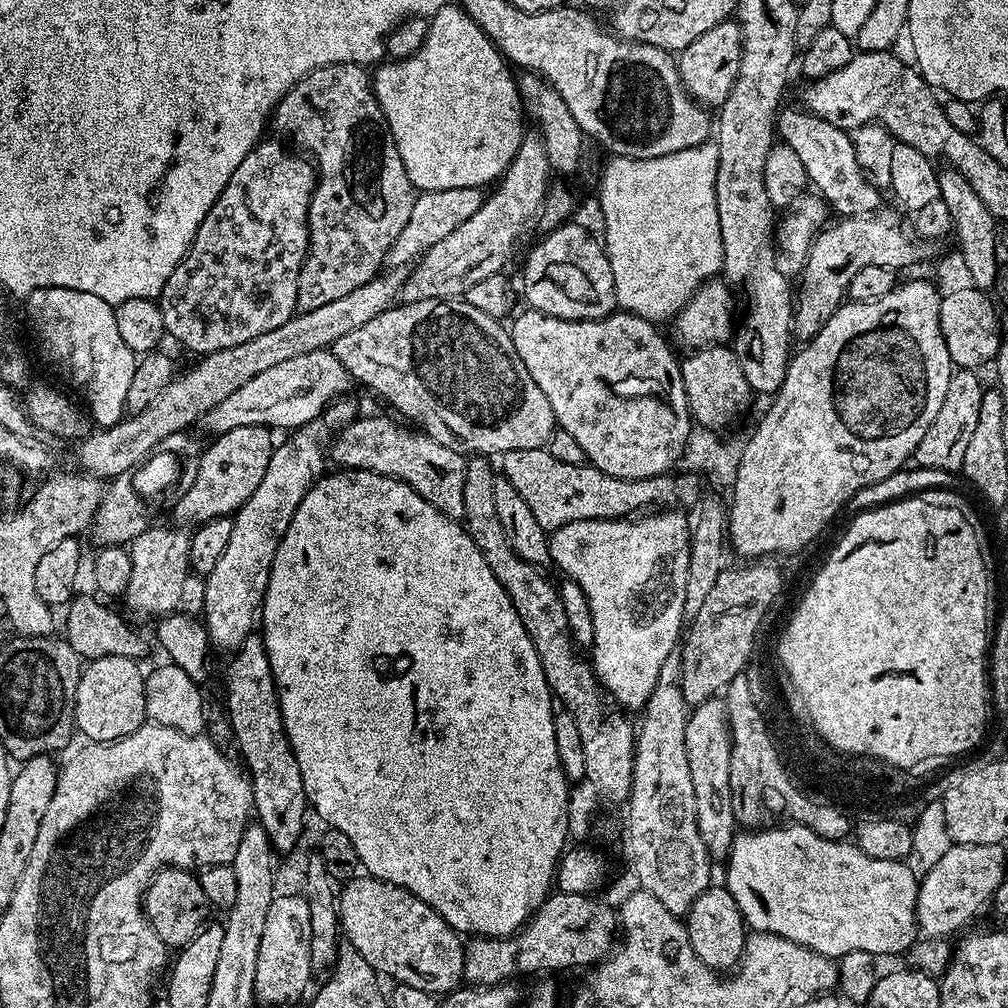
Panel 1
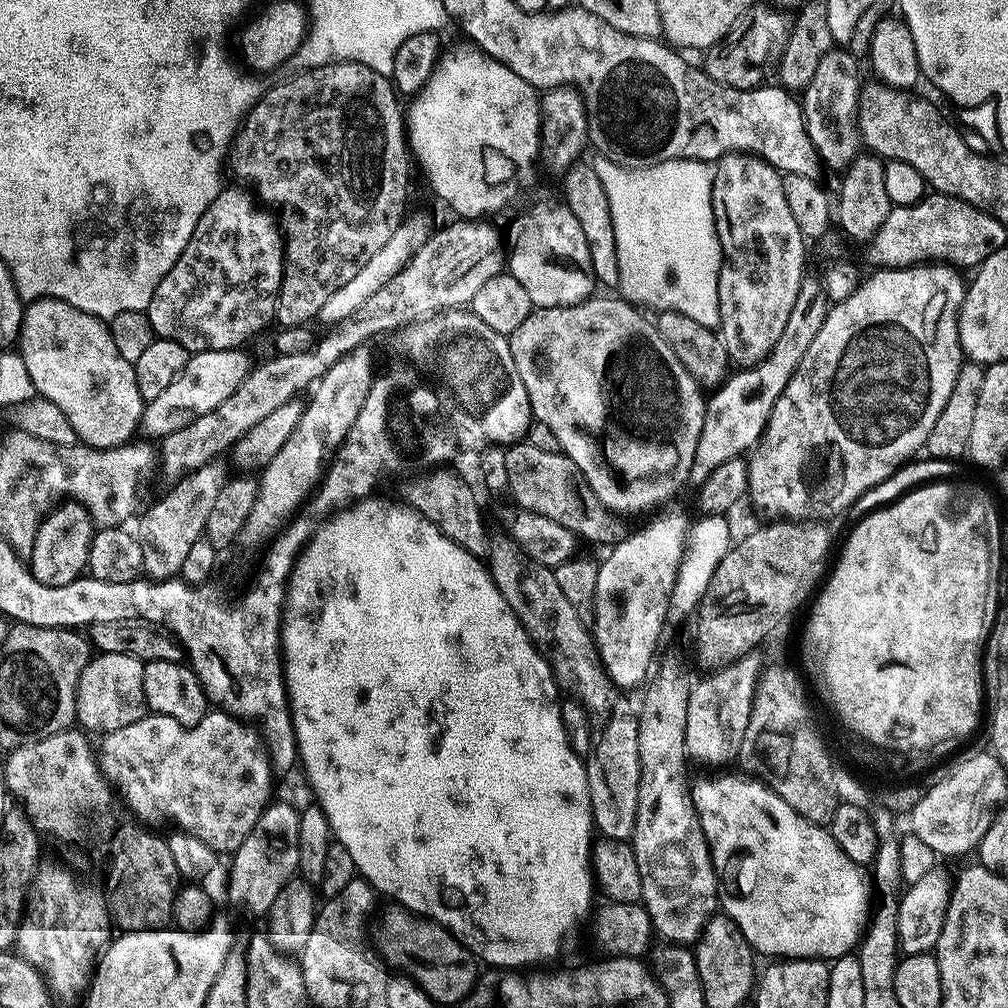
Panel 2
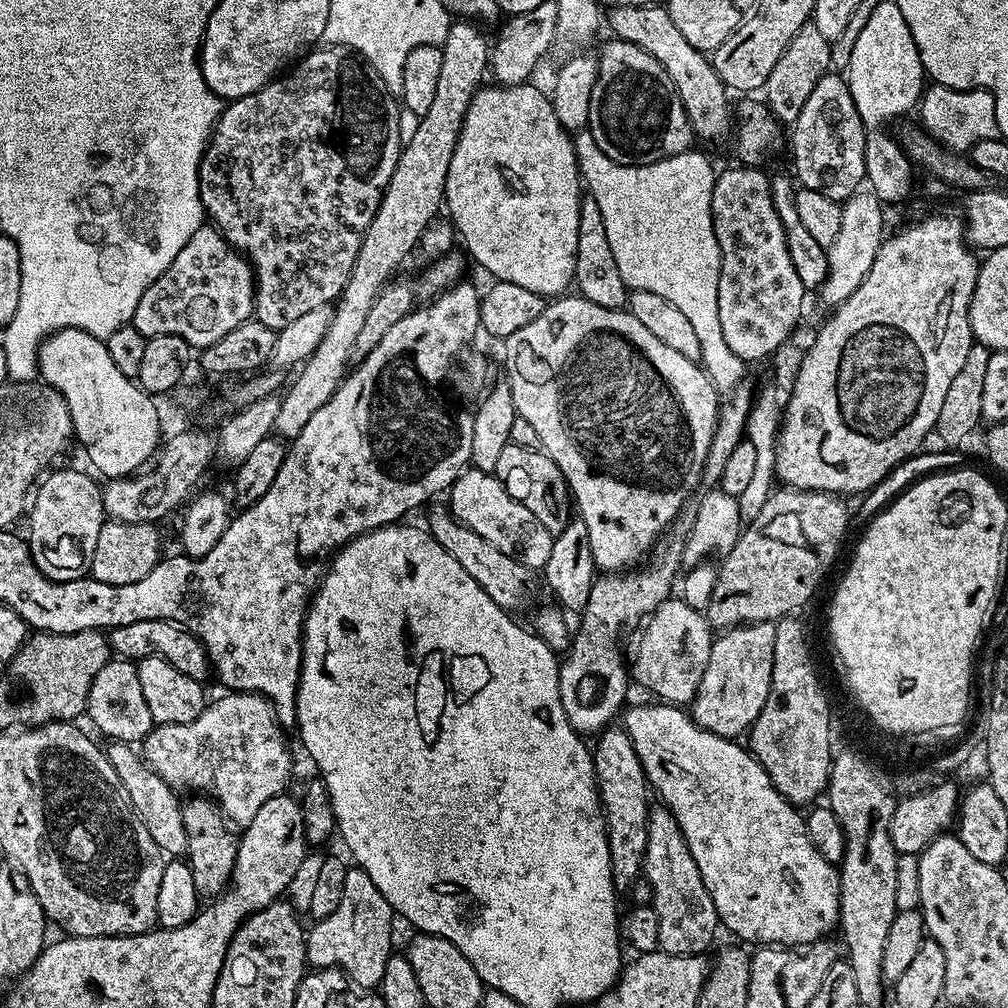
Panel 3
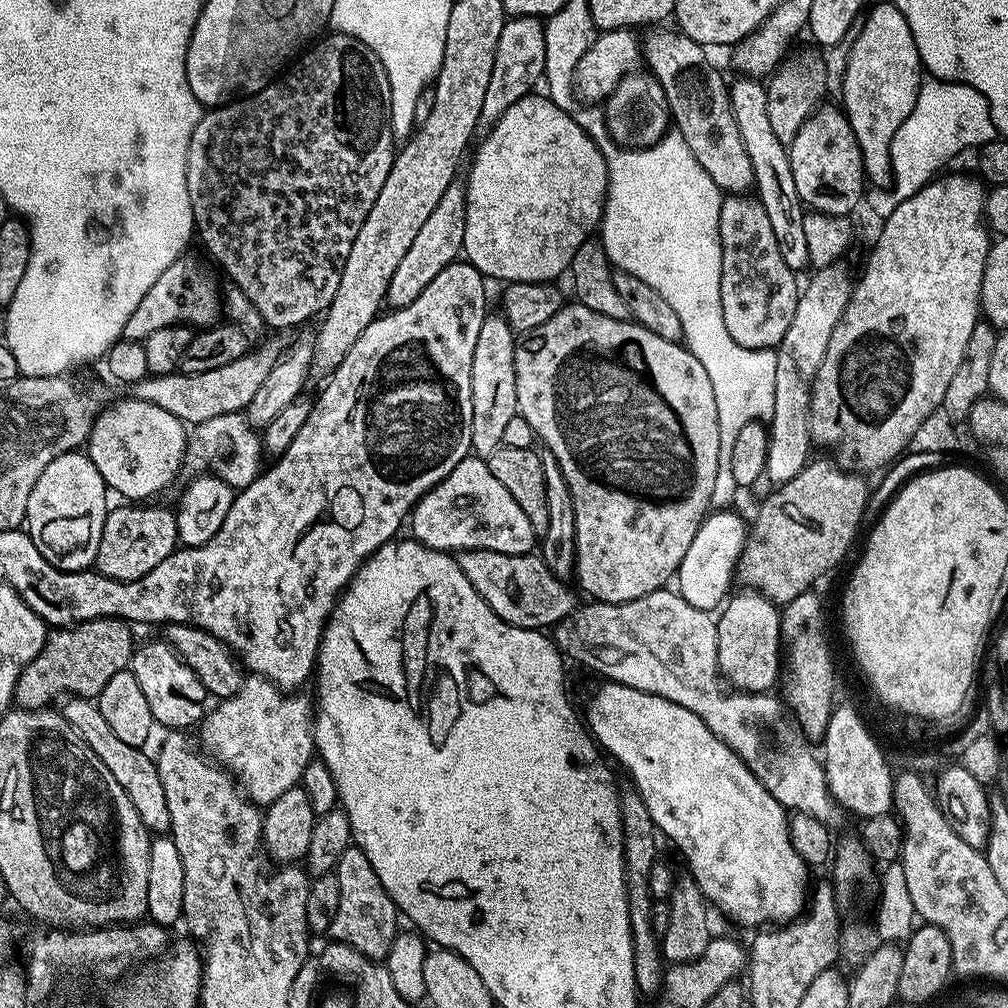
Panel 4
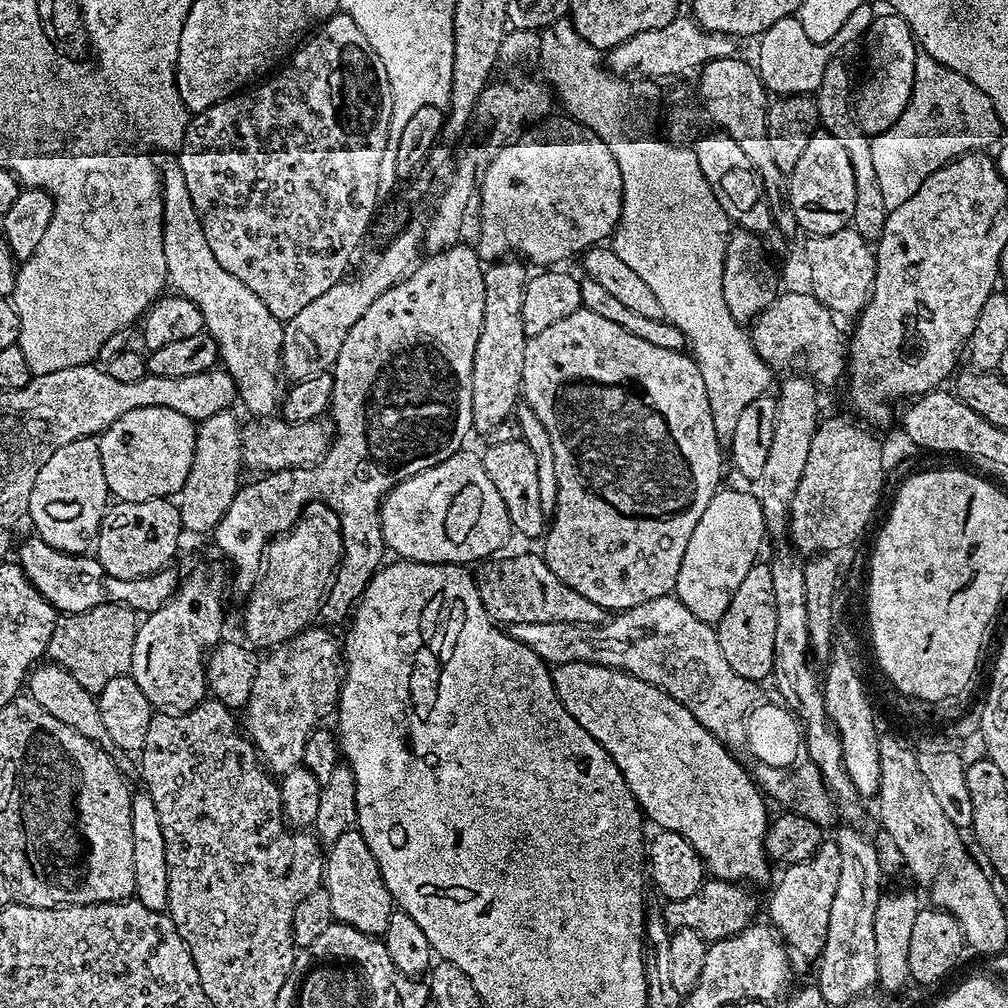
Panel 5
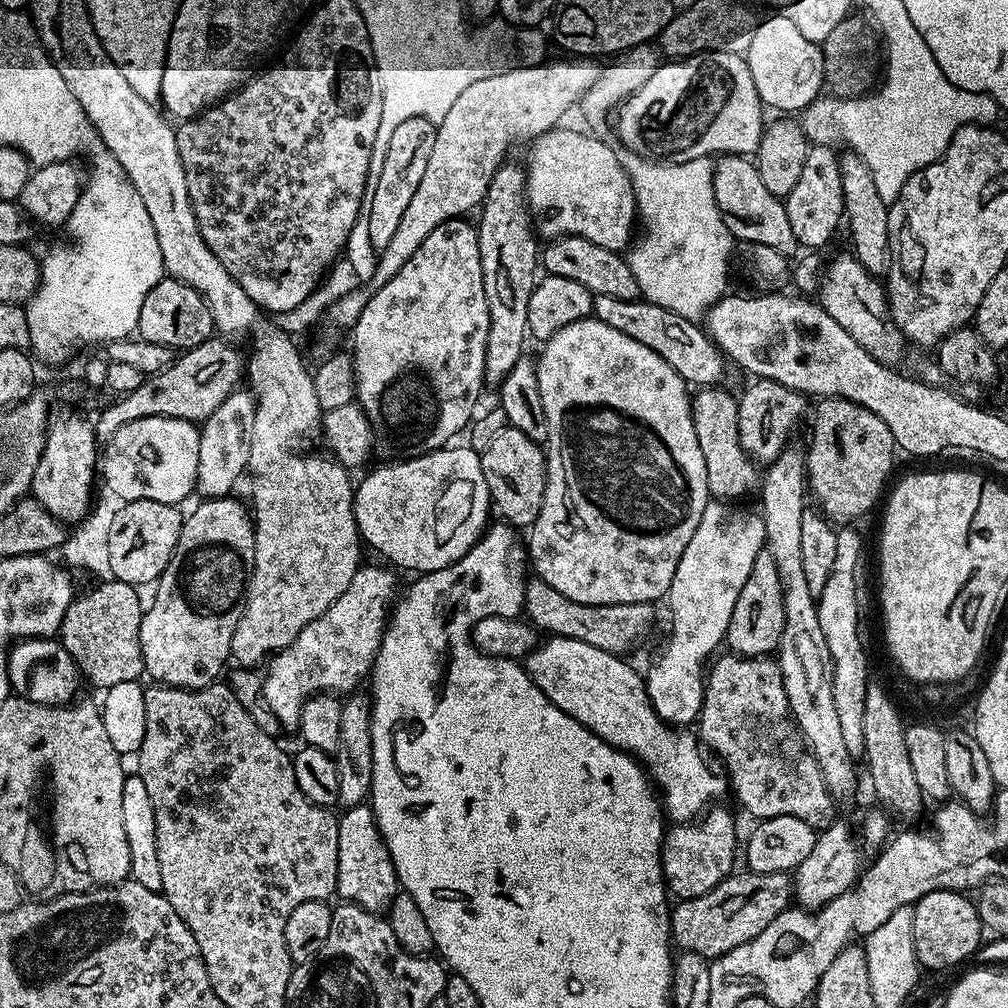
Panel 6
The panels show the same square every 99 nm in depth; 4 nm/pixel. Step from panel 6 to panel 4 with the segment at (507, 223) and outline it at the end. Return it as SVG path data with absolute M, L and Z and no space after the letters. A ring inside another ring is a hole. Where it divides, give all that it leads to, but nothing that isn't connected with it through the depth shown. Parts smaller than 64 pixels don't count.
M502 314L485 315L478 343L474 345L474 366L470 366L470 442L472 452L481 458L494 454L503 445L503 435L510 418L518 415L514 354L517 333Z

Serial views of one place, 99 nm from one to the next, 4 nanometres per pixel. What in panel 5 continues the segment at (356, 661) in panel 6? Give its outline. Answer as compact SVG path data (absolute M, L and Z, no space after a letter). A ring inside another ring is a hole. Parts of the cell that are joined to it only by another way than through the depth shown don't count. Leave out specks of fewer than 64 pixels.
M316 632L309 640L298 635L269 651L260 661L248 707L242 712L242 728L269 773L284 777L301 767L306 744L321 723L320 716L335 713L342 683L342 644L339 639Z

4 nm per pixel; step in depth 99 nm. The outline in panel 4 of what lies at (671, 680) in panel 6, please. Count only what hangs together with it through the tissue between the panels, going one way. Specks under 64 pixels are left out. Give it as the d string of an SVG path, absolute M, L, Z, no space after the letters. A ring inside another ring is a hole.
M712 510L698 526L698 534L694 534L694 542L690 542L690 550L686 550L686 558L682 558L680 569L674 577L678 591L690 606L698 606L704 612L719 609L730 595L728 587L734 584L736 563L748 540L749 525L735 510Z

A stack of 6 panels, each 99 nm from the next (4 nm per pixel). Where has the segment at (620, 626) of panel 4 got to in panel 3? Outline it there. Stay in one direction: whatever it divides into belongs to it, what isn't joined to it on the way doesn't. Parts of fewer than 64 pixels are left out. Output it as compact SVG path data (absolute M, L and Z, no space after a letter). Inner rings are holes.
M670 598L656 607L640 630L636 653L632 660L630 656L631 679L649 688L656 695L653 697L661 701L673 706L691 705L702 682L714 639L714 629L707 615L701 609L691 608L683 598Z

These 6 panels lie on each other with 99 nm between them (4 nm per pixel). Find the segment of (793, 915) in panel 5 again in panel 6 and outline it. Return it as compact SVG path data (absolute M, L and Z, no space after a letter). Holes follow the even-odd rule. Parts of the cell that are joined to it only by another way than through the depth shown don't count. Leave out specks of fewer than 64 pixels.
M837 818L817 835L814 850L794 869L794 900L805 910L815 910L826 906L838 894L849 892L859 880L866 866L864 852L856 841L856 836Z

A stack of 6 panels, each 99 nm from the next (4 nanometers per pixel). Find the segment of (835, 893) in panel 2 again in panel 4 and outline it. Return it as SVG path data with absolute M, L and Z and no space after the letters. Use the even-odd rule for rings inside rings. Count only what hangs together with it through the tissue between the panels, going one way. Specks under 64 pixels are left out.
M604 682L601 685L601 688L593 694L592 701L588 704L586 727L597 745L609 757L616 756L617 762L624 764L625 770L632 775L632 780L636 783L633 784L634 790L642 798L646 810L650 810L650 818L656 823L657 829L663 835L665 832L674 843L680 844L680 852L688 859L688 868L692 871L690 873L691 879L696 882L709 905L716 907L717 904L730 919L737 920L740 924L772 926L777 922L791 922L797 919L805 911L810 900L809 869L805 867L803 858L798 854L798 850L794 848L792 834L788 828L790 816L786 809L780 805L778 798L774 798L774 794L770 794L770 790L766 790L766 786L762 786L762 782L758 782L758 778L746 766L746 762L742 762L742 758L738 758L736 751L730 746L726 746L726 742L718 739L708 729L706 722L702 722L702 718L698 718L698 714L690 714L685 708L670 703L666 698L646 694L642 690L634 690L630 686L622 686L611 682Z

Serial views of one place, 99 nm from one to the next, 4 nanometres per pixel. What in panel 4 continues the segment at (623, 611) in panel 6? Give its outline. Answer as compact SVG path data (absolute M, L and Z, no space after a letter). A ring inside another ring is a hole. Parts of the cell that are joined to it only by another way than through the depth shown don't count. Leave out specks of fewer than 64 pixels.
M466 550L455 553L458 566L466 578L470 578L470 586L478 590L478 594L508 624L519 628L534 628L537 630L548 630L559 624L562 618L566 618L578 607L578 600L572 597L572 592L565 581L559 580L552 571L544 565L539 555L529 554L526 556L515 556L514 554L498 554L494 550Z

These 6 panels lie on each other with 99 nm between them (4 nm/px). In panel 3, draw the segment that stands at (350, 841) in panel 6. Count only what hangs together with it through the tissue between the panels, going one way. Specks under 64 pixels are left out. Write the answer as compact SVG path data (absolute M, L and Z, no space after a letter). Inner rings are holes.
M359 866L349 867L346 882L342 885L342 899L334 914L315 921L306 932L306 960L316 970L339 970L360 990L372 990L382 978L382 970L386 970L386 962L394 954L392 948L392 920L394 913L390 902L382 898L382 890L370 882L370 874L366 874Z

